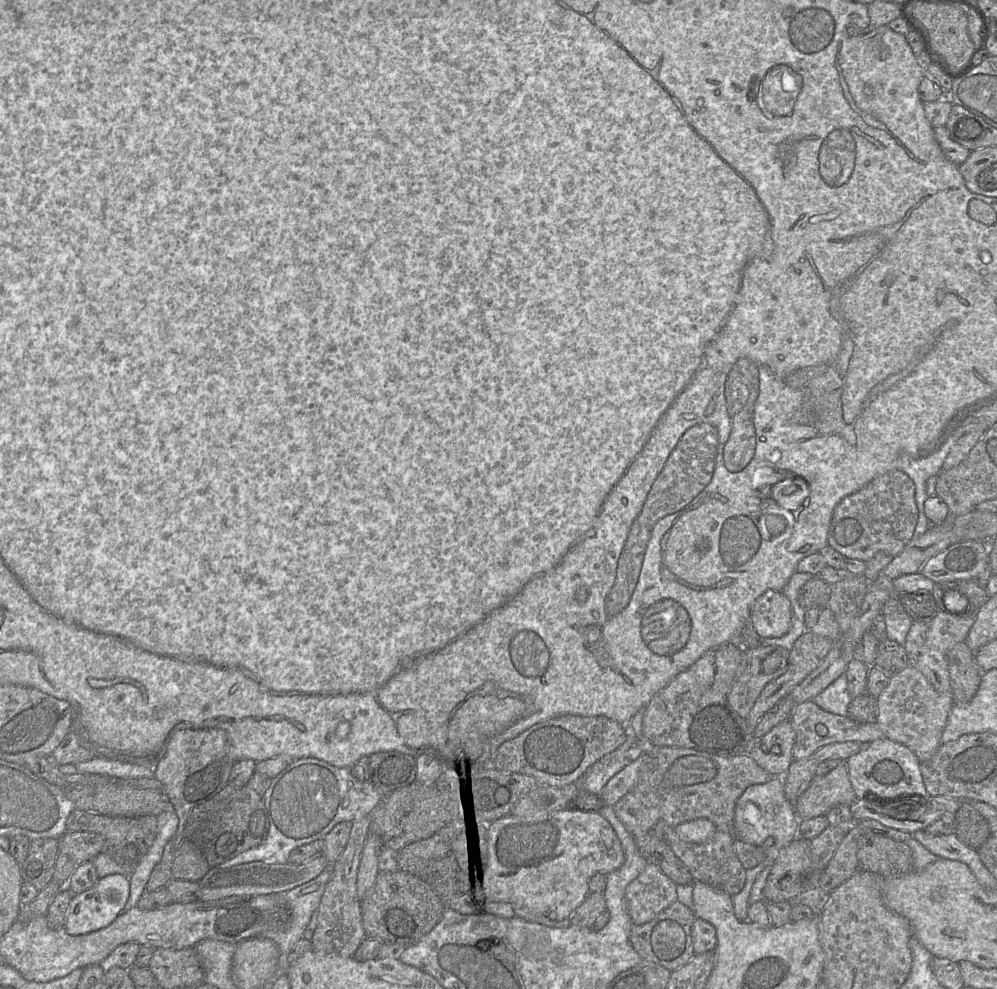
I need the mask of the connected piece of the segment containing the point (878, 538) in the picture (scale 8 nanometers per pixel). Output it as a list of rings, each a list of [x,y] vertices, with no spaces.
[[[893,469],[839,502],[832,515],[828,546],[846,558],[864,562],[878,552],[897,556],[914,538],[918,515],[915,484],[907,474]]]

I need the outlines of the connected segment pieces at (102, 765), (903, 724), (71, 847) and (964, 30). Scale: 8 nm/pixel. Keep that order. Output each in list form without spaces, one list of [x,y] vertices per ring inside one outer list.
[[[93,757],[86,762],[80,762],[73,765],[77,773],[101,775],[117,778],[117,774],[127,774],[145,778],[153,777],[153,769],[136,765],[133,763]]]
[[[912,665],[889,677],[889,683],[876,698],[876,723],[884,737],[908,747],[922,763],[940,748],[942,732],[954,704],[952,695],[935,690],[928,679]]]
[[[66,832],[58,842],[58,852],[66,853],[76,866],[92,861],[102,851],[104,839],[93,832]]]
[[[920,2],[913,4],[909,11],[924,25],[933,49],[945,58],[950,69],[956,73],[963,72],[973,61],[976,54],[970,18],[963,11],[947,4]]]

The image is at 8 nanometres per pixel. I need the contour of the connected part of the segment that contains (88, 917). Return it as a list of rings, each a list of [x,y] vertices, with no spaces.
[[[112,874],[99,878],[90,889],[72,896],[63,928],[70,935],[83,935],[105,928],[124,911],[129,897],[129,878],[125,874]]]

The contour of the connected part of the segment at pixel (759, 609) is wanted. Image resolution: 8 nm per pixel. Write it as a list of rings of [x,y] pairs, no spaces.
[[[767,590],[753,603],[749,621],[760,637],[778,638],[788,632],[791,618],[790,600],[782,592]]]

